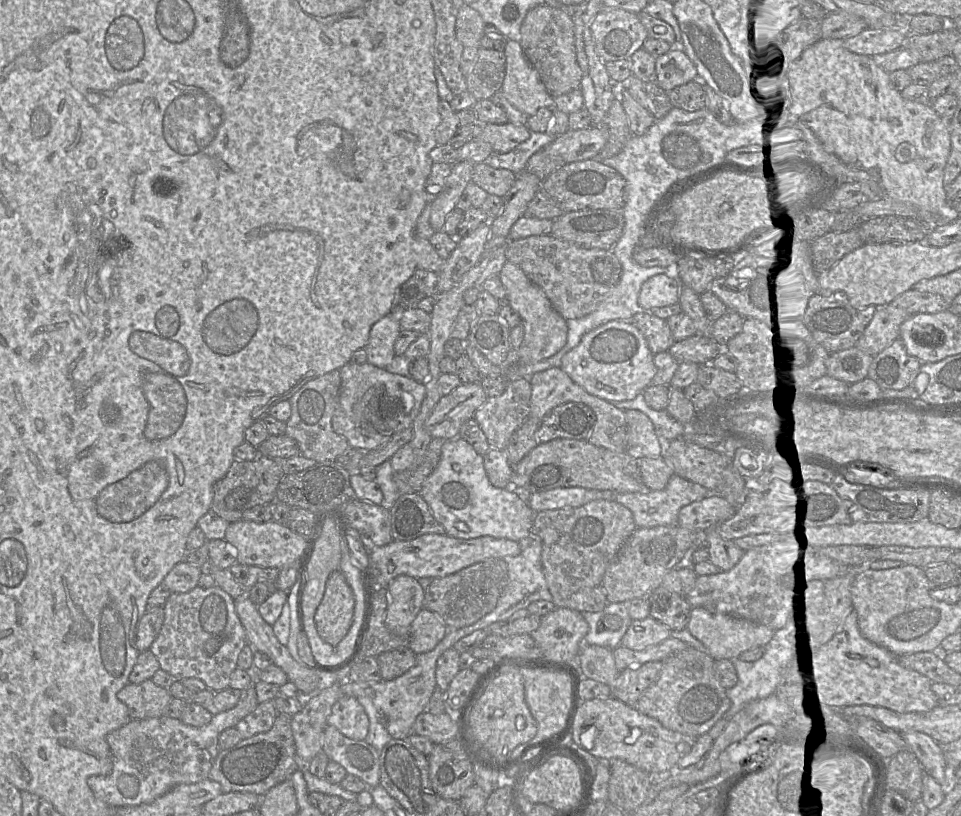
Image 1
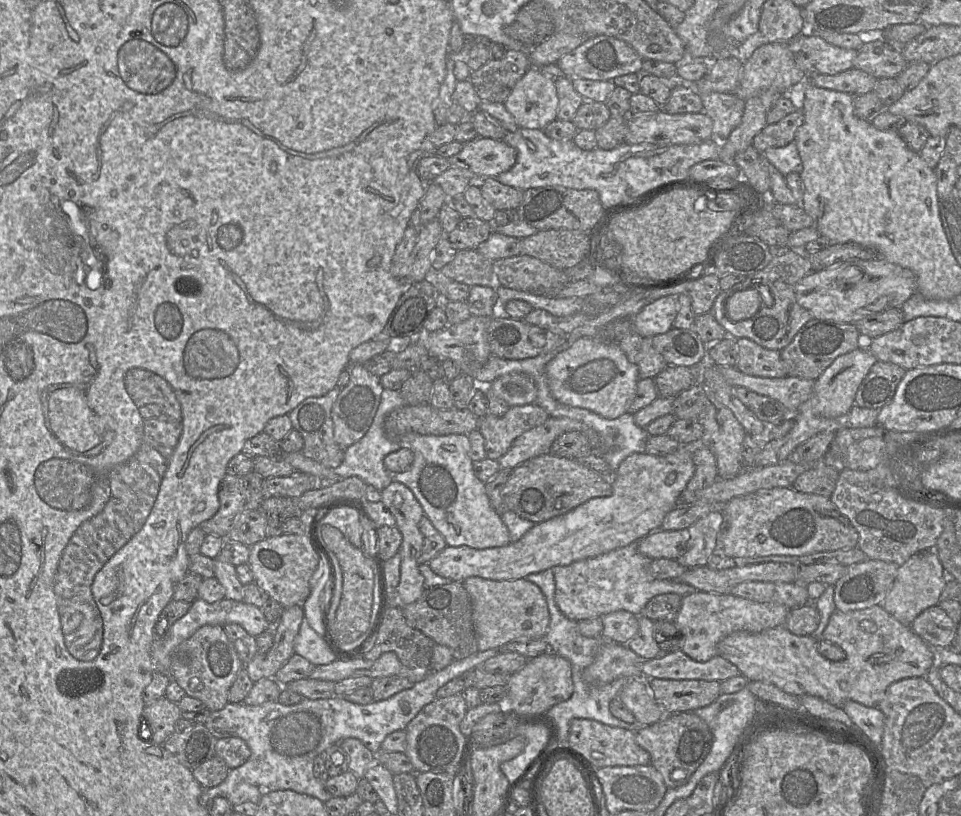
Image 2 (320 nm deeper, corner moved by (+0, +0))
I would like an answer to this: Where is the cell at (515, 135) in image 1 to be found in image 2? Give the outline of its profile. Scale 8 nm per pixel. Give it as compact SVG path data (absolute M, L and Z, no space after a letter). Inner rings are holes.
M478 137L464 144L456 155L446 158L452 167L467 169L474 179L495 177L511 169L517 150L503 140Z

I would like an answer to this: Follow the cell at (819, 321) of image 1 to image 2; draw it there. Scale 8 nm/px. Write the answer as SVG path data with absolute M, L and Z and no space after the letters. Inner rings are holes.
M812 318L794 336L780 355L788 376L816 380L838 357L863 346L864 340L854 323Z

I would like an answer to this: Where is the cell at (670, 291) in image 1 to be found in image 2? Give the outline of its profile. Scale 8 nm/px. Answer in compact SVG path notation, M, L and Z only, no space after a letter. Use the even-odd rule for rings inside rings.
M664 296L644 306L633 318L634 330L643 337L664 334L673 328L678 313L677 296Z

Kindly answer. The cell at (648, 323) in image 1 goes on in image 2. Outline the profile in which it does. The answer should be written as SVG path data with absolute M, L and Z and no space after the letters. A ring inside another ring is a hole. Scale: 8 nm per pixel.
M635 330L619 341L619 347L639 370L640 378L655 378L668 364L654 348L652 337L643 337Z

